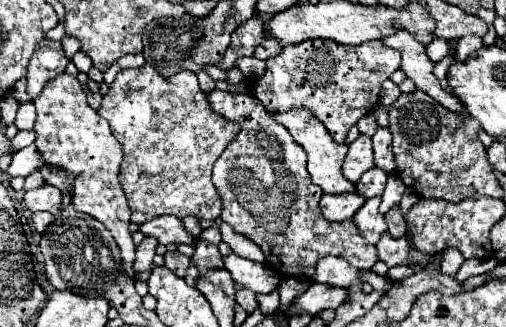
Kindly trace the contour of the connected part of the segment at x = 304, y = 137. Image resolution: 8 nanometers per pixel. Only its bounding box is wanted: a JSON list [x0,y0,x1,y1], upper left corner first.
[274,108,356,194]

